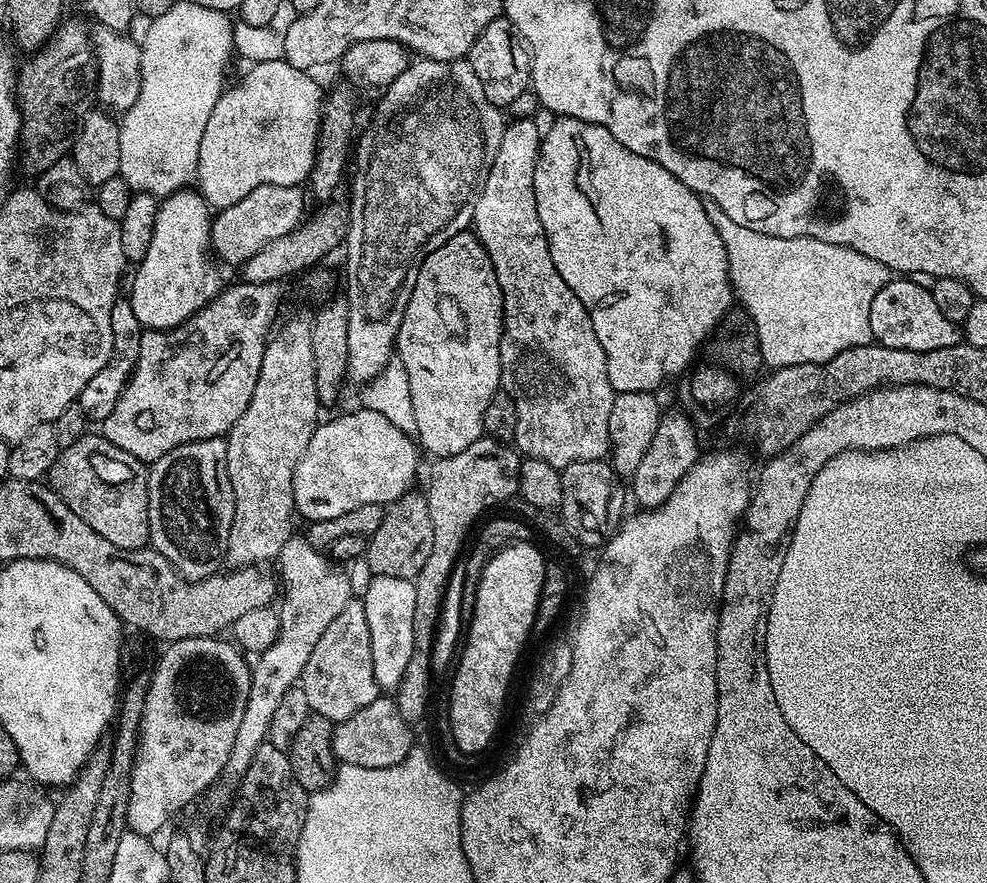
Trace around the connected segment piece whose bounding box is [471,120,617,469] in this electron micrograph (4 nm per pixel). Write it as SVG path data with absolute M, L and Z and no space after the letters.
M516 120L507 125L502 134L502 146L498 146L498 154L494 158L494 166L490 166L490 174L480 191L480 197L474 210L474 218L471 227L474 235L482 242L490 262L494 266L494 274L498 278L498 286L504 303L504 329L500 335L500 388L513 400L514 410L517 411L517 428L514 444L527 458L542 458L542 462L550 462L555 468L565 468L574 462L590 462L602 460L609 455L608 439L610 438L610 406L614 406L614 398L617 392L612 389L612 383L608 377L606 366L606 354L602 350L602 342L598 342L598 334L594 334L594 326L590 322L590 314L582 302L562 282L562 274L554 266L554 258L550 258L550 246L546 242L546 234L542 230L542 222L538 218L538 206L534 198L534 170L536 159L540 153L542 128L539 128L532 120Z

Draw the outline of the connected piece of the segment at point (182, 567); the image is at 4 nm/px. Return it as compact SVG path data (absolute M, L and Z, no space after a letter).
M215 436L214 438L195 440L189 444L178 446L174 450L170 450L170 454L162 454L162 458L151 461L148 468L148 539L151 547L165 555L177 571L191 582L197 582L197 580L207 581L215 572L221 571L223 564L220 563L223 562L224 555L230 551L228 539L232 533L232 523L234 522L234 490L230 486L230 474L228 473L228 463L226 462L227 453L227 439L224 436Z

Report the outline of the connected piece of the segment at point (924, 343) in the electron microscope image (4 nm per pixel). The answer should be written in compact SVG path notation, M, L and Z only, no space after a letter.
M892 278L888 284L882 286L878 290L878 294L874 297L874 302L870 307L870 330L872 331L871 339L877 344L893 348L894 350L918 350L919 352L940 350L943 347L954 347L961 343L961 329L954 322L950 322L950 318L946 318L942 314L942 310L938 310L938 306L934 303L931 291L927 287L924 288L920 284L915 284L912 278Z

